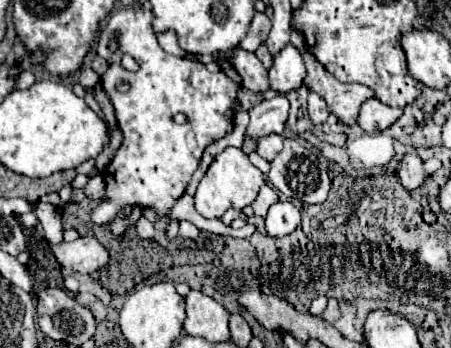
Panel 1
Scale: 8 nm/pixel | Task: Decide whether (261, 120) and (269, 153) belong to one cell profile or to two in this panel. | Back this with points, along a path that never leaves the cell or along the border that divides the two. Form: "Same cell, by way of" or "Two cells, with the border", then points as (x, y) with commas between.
Two cells, with the border (256, 151), (256, 138), (261, 138), (262, 136), (267, 136), (268, 134), (273, 133), (282, 135)

